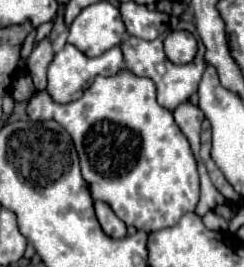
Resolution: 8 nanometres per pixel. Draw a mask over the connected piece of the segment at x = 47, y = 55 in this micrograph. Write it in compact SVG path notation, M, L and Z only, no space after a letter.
M44 38L42 42L38 42L34 46L32 54L26 60L26 66L28 66L28 72L32 76L36 92L46 90L46 70L48 70L48 64L52 62L52 58L54 58L52 42L48 38Z

